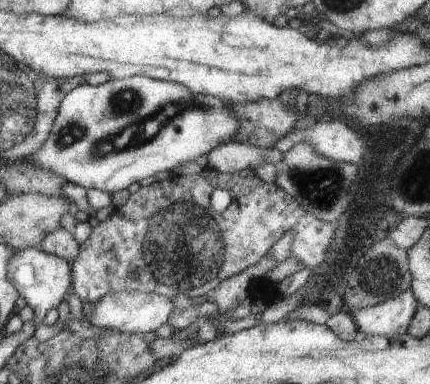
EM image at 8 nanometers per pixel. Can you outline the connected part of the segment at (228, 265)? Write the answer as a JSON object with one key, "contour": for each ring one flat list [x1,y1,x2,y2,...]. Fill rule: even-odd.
{"contour":[[205,168,203,171,190,176,170,175,168,178,151,183,144,187,139,186,135,193,131,194,127,201,114,209,112,213,101,222,93,221,87,241,82,243,79,247,77,257,73,259,73,281,71,281,72,293,79,297,81,302,99,301,105,293,111,291,138,291,139,293,154,293,163,297,173,299,175,295,185,295,185,297,199,297,200,295,207,295,213,287,217,287,223,279,232,276,233,274,243,271,246,267,257,263,267,253,271,245,279,239,285,231,291,229,296,223,305,221,305,210,291,197,287,195,281,187,273,183,263,183,259,180,252,169,245,169,245,171,234,171,233,173,225,173,217,171,216,169],[215,188,225,189,230,196,230,203,225,207,225,210,219,213,219,209,215,209,215,205,211,205,211,197,215,197]]}

